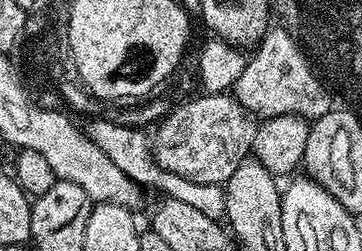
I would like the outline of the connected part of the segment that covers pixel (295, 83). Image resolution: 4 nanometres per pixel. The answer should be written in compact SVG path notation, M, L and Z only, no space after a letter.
M281 32L260 39L247 57L242 74L236 79L234 95L239 104L256 118L294 114L311 122L328 112L328 99L325 99L324 92L308 76L307 69L300 60L300 53L296 52L291 40Z

